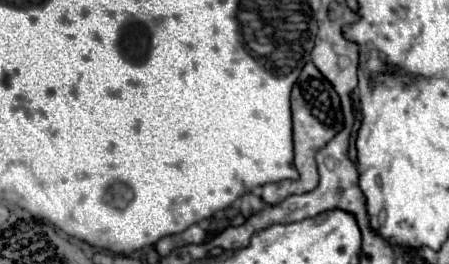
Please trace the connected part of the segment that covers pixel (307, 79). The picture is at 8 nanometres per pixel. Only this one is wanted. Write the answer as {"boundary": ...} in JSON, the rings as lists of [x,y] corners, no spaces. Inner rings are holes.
{"boundary":[[[307,62],[305,64],[305,68],[301,70],[301,74],[299,74],[299,80],[295,82],[295,86],[293,86],[293,92],[291,92],[291,108],[293,108],[293,142],[295,142],[295,166],[297,166],[297,170],[299,170],[299,180],[281,180],[281,182],[275,182],[275,184],[265,184],[263,188],[261,188],[261,198],[263,198],[263,202],[265,204],[271,204],[271,206],[275,206],[277,202],[281,202],[281,200],[285,200],[287,196],[291,196],[291,194],[305,194],[305,192],[311,192],[317,184],[319,184],[319,174],[317,174],[317,164],[315,164],[315,154],[317,154],[317,150],[321,150],[335,134],[339,134],[339,132],[333,132],[333,126],[337,124],[337,122],[333,122],[333,124],[329,124],[331,120],[321,120],[323,118],[323,114],[327,114],[327,118],[331,118],[331,112],[333,114],[337,114],[337,116],[333,116],[335,120],[339,120],[341,122],[341,126],[339,128],[343,128],[343,112],[341,112],[341,100],[339,100],[339,96],[337,96],[337,92],[335,92],[335,88],[331,86],[331,82],[311,64],[311,62]],[[329,94],[329,104],[325,102],[325,96]],[[333,94],[335,94],[335,100],[337,100],[337,106],[339,106],[339,112],[335,112],[335,104],[333,104]]]}

